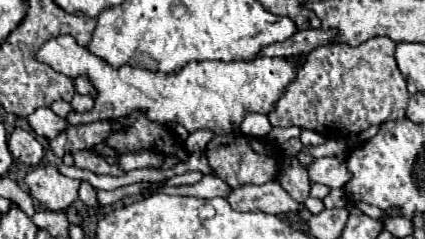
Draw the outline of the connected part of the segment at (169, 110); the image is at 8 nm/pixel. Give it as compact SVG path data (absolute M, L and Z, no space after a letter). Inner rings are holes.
M61 35L55 37L51 41L47 41L39 53L37 59L41 63L47 63L49 67L53 67L57 73L63 73L67 77L89 77L91 83L97 89L97 99L95 105L89 113L75 113L73 119L69 119L71 125L87 125L93 121L111 121L123 115L129 115L133 111L145 111L145 115L151 121L157 123L179 123L183 125L187 131L199 131L199 129L211 129L215 133L215 137L207 143L207 163L211 167L211 171L221 177L227 185L231 187L241 187L241 185L263 185L267 181L273 181L279 175L279 149L273 149L273 153L269 155L261 155L255 153L251 149L251 143L247 137L243 137L239 125L245 119L247 113L271 113L273 105L279 101L279 97L283 97L285 89L289 87L289 83L295 81L297 75L297 61L305 59L305 55L297 55L297 57L257 57L253 61L237 61L237 63L223 63L223 61L201 61L201 63L189 63L185 65L179 73L157 73L157 71L145 71L145 69L137 69L131 65L123 65L119 69L113 69L109 63L105 63L103 59L99 59L97 55L89 53L89 49L83 49L77 45L77 41L71 35Z

